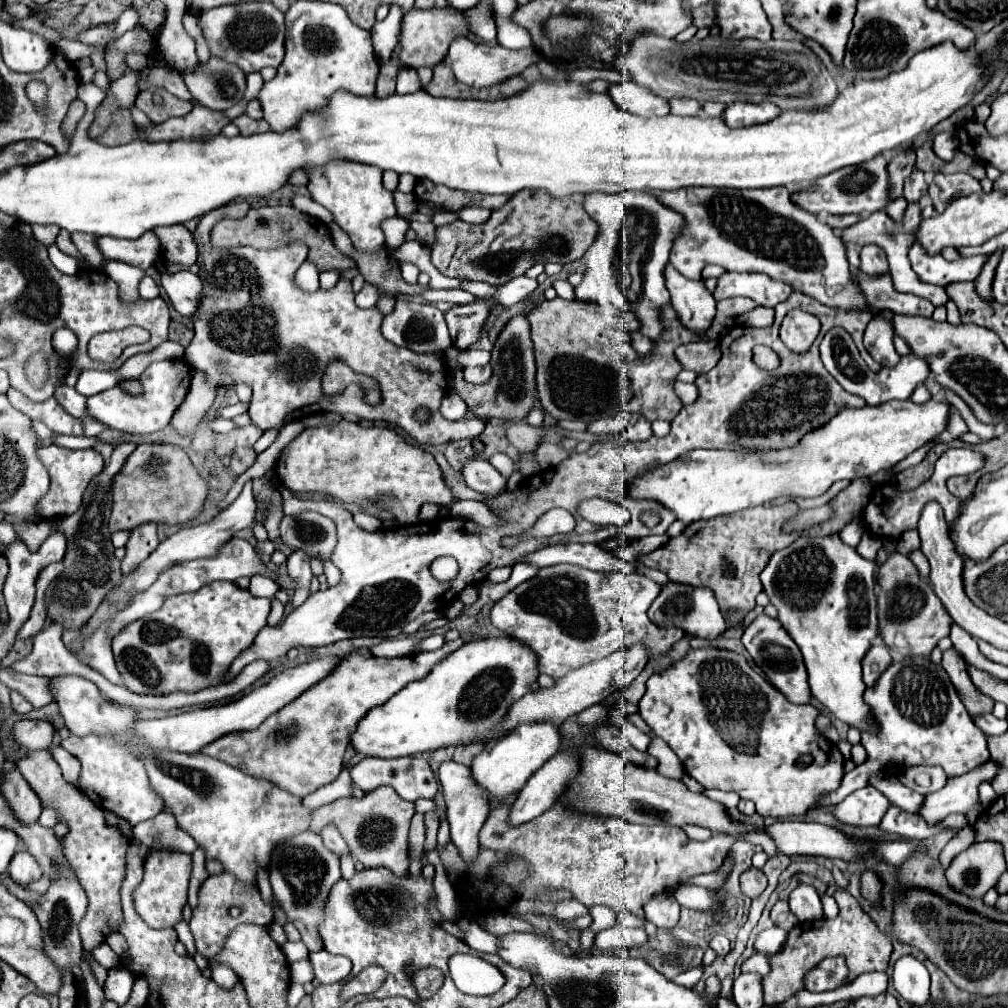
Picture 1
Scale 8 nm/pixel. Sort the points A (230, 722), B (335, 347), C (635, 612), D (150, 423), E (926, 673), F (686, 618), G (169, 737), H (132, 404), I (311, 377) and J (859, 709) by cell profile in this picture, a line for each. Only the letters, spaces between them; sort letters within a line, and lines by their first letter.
A G
B I
C
D H
E
F
J

